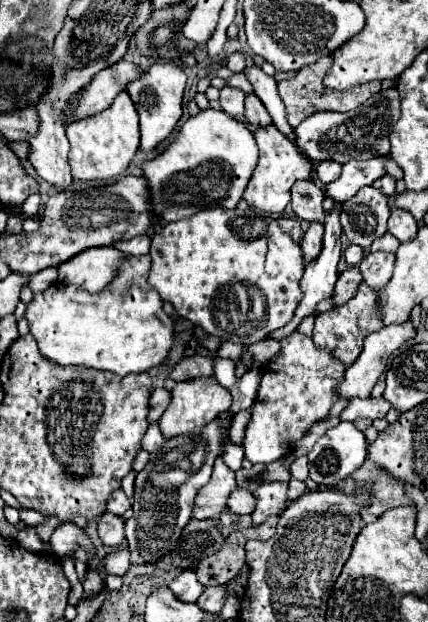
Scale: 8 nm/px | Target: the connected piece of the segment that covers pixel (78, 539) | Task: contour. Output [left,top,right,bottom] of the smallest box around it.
[51,522,95,558]

